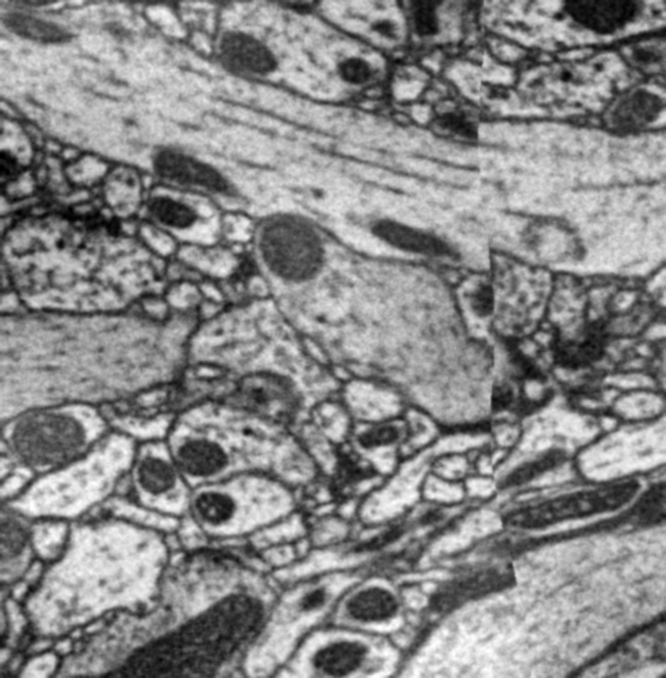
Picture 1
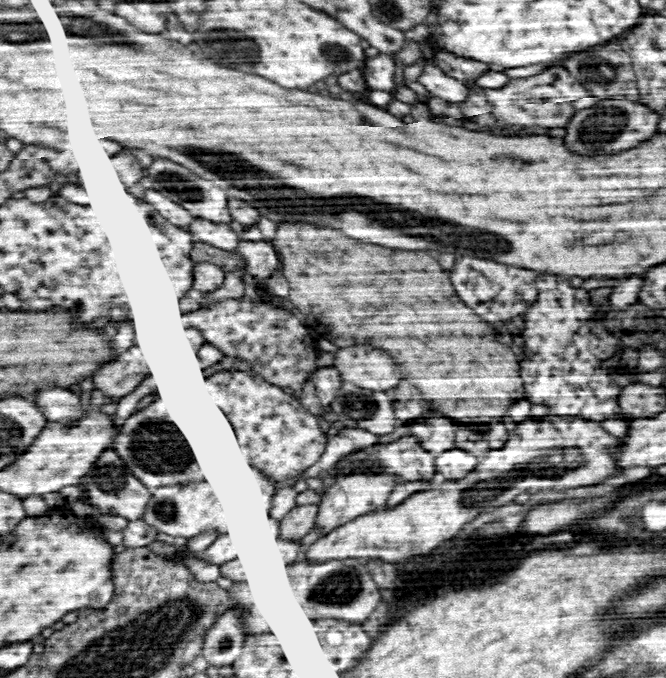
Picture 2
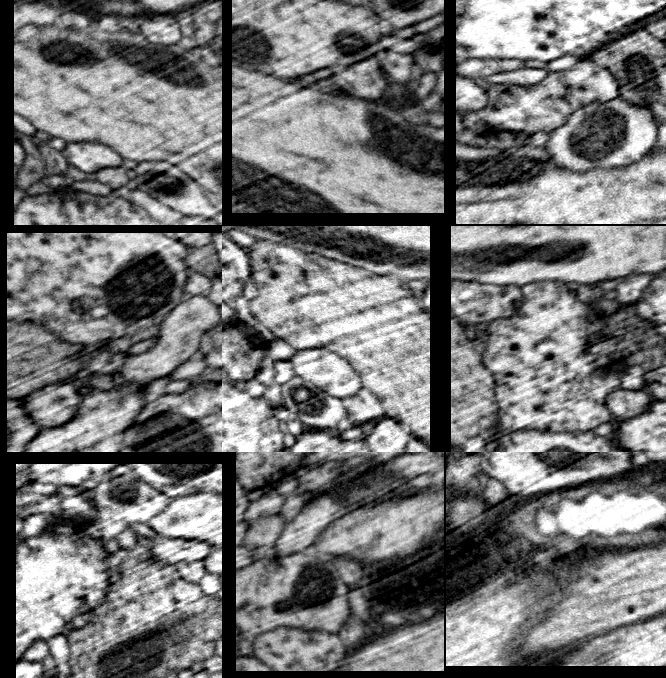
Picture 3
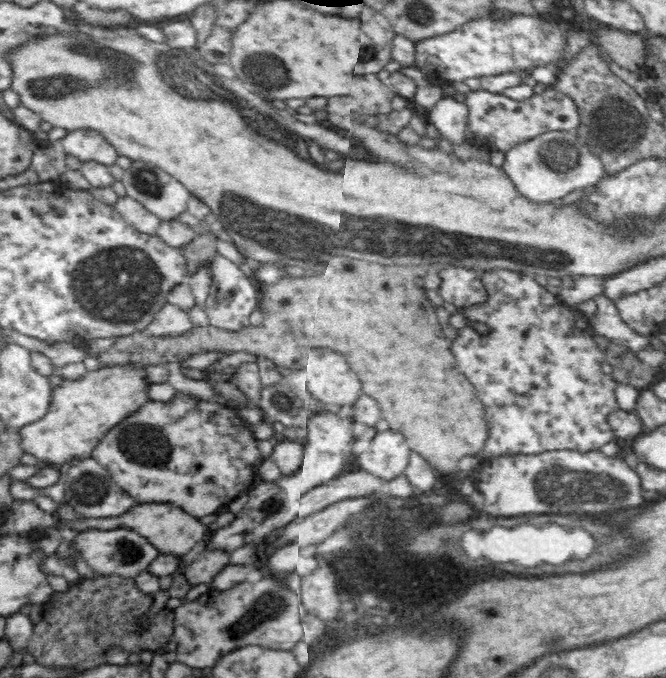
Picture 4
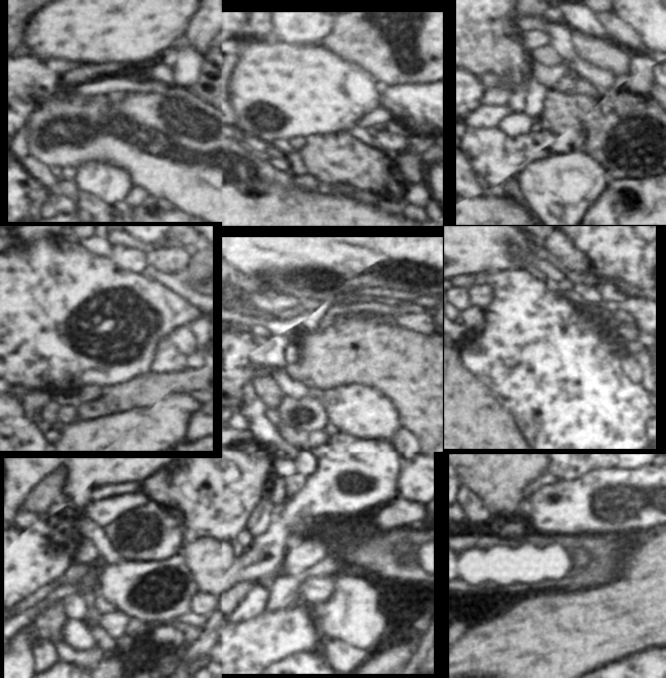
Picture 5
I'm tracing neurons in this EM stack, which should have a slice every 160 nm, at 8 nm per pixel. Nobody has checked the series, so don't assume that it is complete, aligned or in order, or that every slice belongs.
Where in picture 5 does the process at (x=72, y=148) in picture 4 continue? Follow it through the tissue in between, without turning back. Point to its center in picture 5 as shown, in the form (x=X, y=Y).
(x=113, y=185)

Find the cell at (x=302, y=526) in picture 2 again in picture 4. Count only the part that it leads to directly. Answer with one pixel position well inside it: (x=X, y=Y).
(x=202, y=572)

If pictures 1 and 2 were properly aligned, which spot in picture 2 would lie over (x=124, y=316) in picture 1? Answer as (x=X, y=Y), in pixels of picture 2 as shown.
(x=87, y=304)

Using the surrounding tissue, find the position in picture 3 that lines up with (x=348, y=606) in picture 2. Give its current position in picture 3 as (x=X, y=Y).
(x=326, y=608)

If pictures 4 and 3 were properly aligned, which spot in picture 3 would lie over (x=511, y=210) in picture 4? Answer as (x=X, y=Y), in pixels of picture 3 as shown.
(x=544, y=209)

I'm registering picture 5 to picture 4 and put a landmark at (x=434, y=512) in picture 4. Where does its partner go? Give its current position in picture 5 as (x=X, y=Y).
(x=481, y=533)

